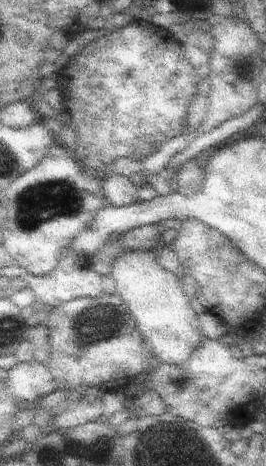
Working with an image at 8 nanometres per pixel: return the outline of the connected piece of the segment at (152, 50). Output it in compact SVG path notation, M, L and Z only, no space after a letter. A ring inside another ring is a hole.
M136 20L127 23L124 27L114 30L103 37L87 43L80 53L77 53L68 61L66 67L64 67L64 71L60 71L57 76L59 79L59 86L57 89L61 91L64 109L68 111L68 114L72 117L72 128L77 133L76 145L70 151L84 169L88 167L88 169L95 170L96 173L102 177L110 173L110 169L115 159L125 157L138 161L145 160L147 157L154 155L169 139L179 136L182 131L185 131L188 110L195 98L195 93L197 92L200 81L195 67L188 61L188 58L185 58L182 44L174 39L174 36L169 29L157 26L151 21L142 22Z

